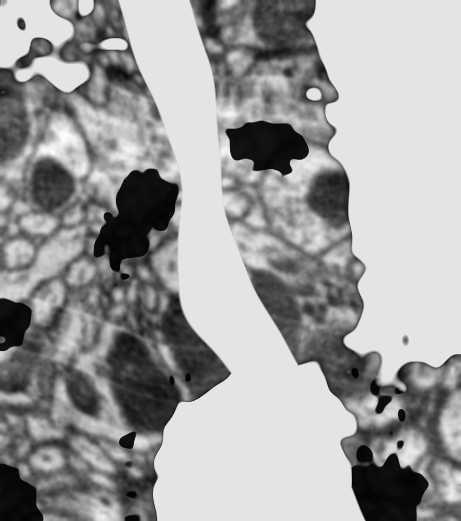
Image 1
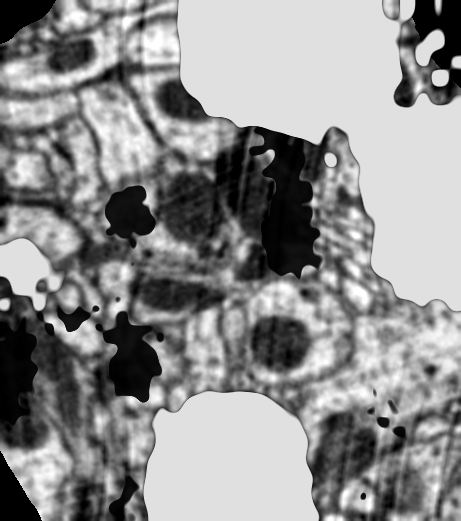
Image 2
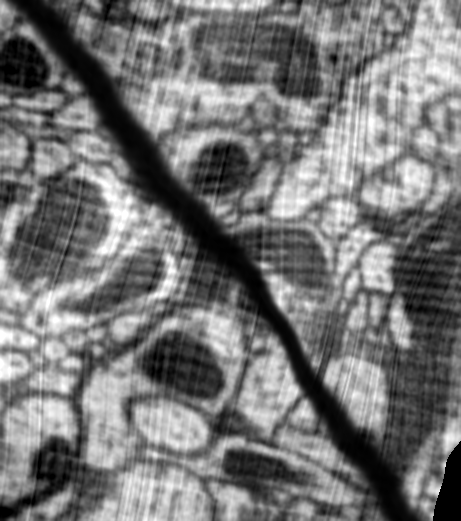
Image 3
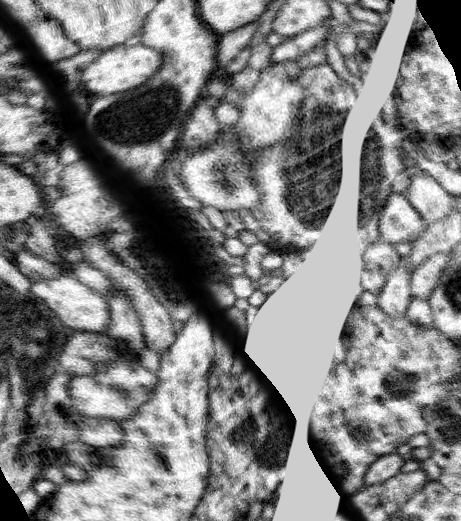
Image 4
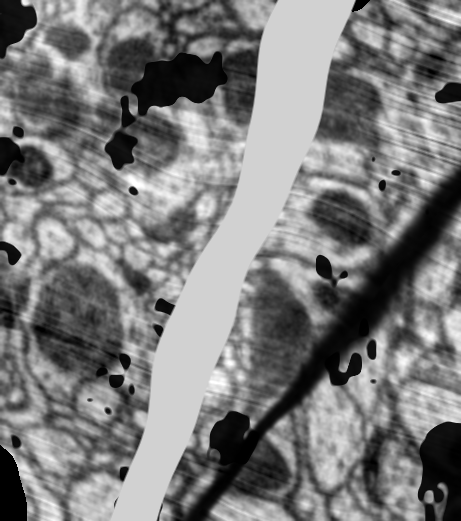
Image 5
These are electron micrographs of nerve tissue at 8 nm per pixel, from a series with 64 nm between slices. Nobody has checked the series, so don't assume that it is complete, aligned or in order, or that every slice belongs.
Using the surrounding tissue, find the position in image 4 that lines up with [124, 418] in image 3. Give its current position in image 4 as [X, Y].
[170, 49]

